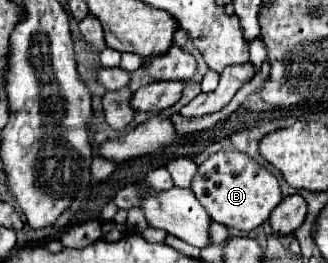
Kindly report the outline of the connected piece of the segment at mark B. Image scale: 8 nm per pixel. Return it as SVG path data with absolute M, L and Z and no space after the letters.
M231 149L217 151L199 165L199 171L193 179L193 193L209 211L213 221L235 231L251 231L265 223L273 207L277 207L283 199L279 181L273 173L269 173L245 153Z

